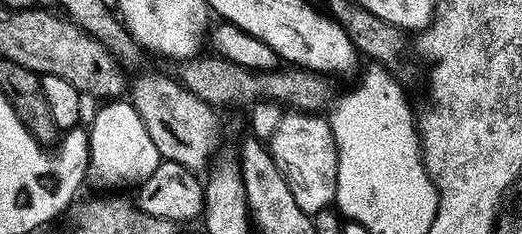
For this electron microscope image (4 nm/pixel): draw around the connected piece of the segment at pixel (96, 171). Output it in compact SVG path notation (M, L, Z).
M117 101L112 104L112 107L113 115L97 115L93 119L93 124L88 124L89 175L101 187L117 187L120 183L140 185L145 182L147 177L151 177L151 173L155 173L155 169L163 161L161 154L155 149L155 141L151 141L151 137L147 133L147 125L143 125L132 102Z

